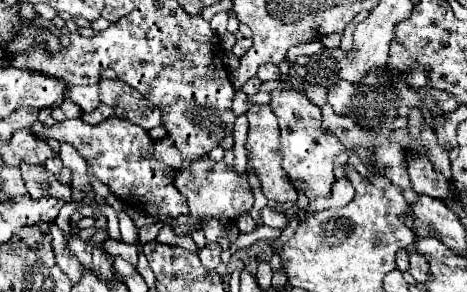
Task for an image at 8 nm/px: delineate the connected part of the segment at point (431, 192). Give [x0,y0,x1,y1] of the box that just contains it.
[407,154,451,200]

